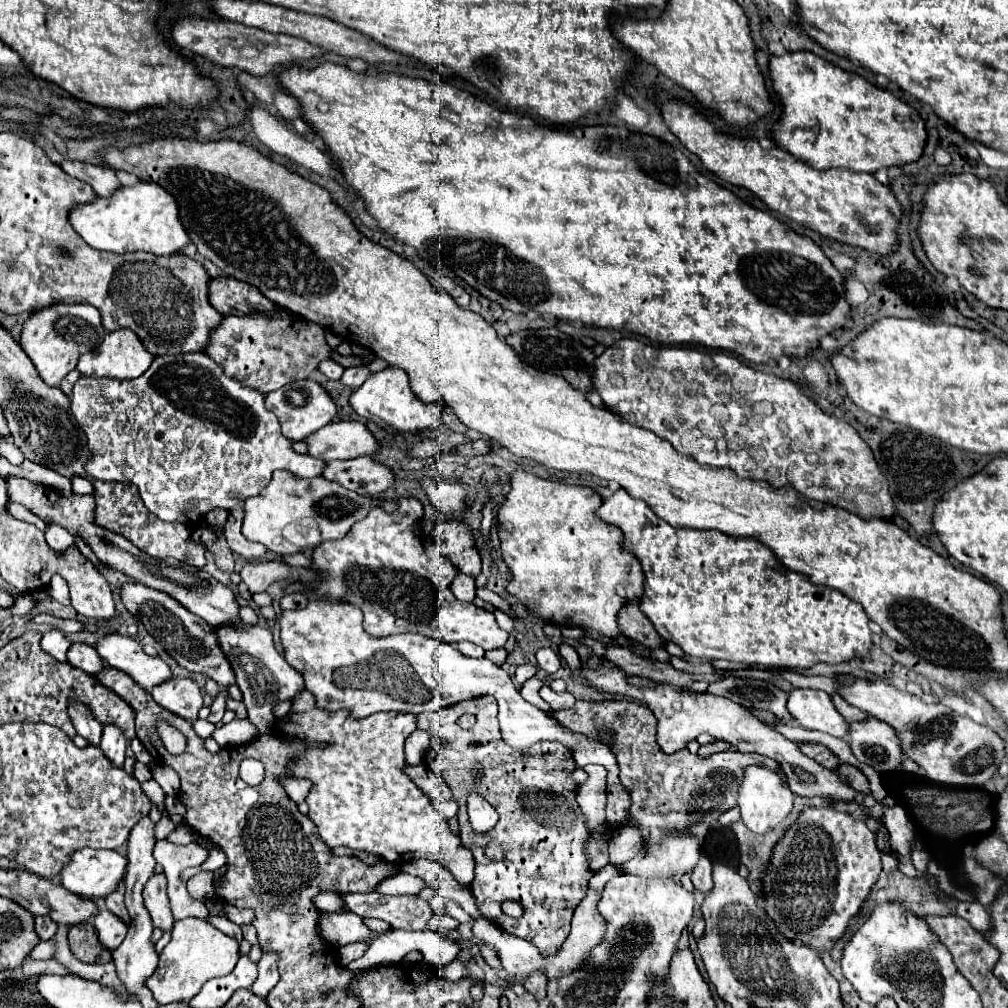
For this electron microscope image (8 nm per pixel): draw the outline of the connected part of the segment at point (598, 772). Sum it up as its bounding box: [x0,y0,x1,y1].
[577,764,607,832]

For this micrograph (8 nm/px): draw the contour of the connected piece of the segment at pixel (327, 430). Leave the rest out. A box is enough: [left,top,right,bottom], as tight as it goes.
[308,420,378,460]

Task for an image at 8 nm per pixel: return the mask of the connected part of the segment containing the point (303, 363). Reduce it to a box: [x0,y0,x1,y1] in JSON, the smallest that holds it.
[206,308,332,394]

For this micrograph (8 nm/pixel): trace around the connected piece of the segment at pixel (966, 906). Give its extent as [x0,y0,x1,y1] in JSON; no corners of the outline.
[956,900,990,932]

